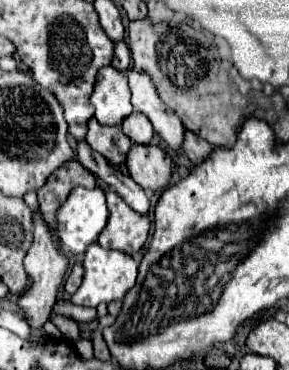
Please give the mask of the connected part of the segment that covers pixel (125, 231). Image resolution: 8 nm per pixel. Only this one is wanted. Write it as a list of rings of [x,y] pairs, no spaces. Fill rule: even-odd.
[[[114,191],[106,193],[108,199],[108,225],[98,237],[98,245],[104,249],[116,249],[128,255],[138,253],[150,233],[150,219],[134,213]]]

